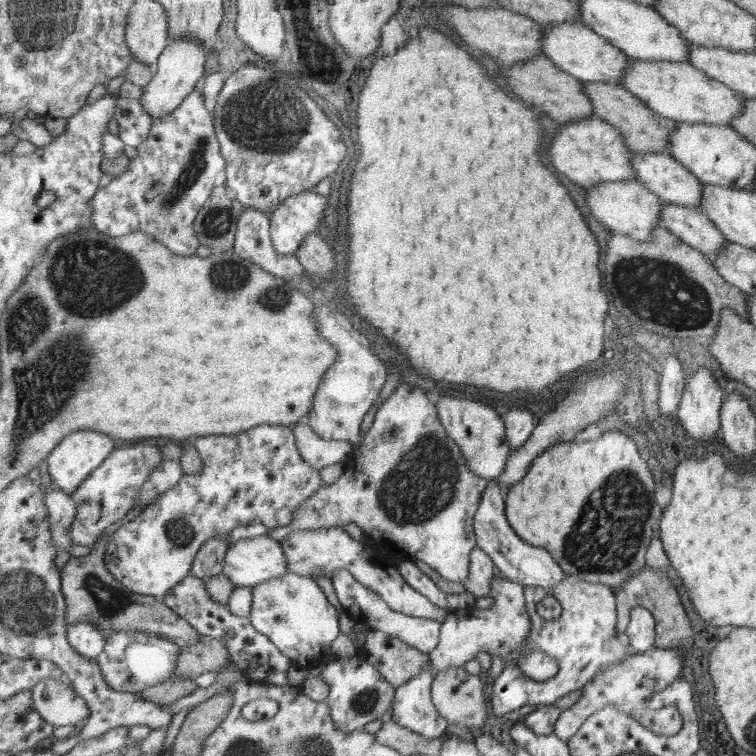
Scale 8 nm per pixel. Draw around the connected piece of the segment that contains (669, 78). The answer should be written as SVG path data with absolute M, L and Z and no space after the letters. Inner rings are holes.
M630 59L630 68L625 73L621 86L633 91L658 115L676 122L691 124L729 125L742 114L744 98L725 83L709 78L689 62L667 62L665 60Z

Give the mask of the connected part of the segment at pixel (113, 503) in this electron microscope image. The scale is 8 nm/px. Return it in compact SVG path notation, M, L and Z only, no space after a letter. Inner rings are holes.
M138 444L133 447L117 447L92 475L71 496L76 502L76 520L71 527L75 544L93 547L103 535L103 530L123 520L140 499L140 490L149 482L150 476L164 462L160 446Z

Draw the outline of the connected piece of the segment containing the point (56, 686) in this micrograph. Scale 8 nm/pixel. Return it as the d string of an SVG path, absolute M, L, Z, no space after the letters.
M48 678L42 680L32 690L34 710L44 718L47 725L80 727L91 714L91 707L87 701L65 680Z

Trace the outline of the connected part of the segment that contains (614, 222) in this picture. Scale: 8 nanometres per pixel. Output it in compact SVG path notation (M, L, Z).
M634 179L623 182L601 182L599 186L587 188L585 202L590 214L611 233L625 233L633 238L647 241L660 220L663 200L649 190L645 183Z

